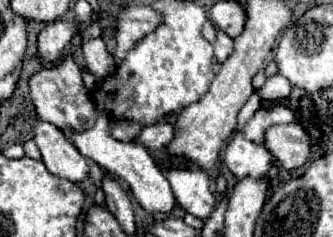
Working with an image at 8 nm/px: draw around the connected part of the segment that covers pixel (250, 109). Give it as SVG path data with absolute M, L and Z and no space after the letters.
M255 91L251 97L249 97L249 101L243 105L243 109L239 111L239 119L237 119L237 127L239 129L243 129L243 125L247 123L247 119L261 107L261 95L259 95L259 91Z

